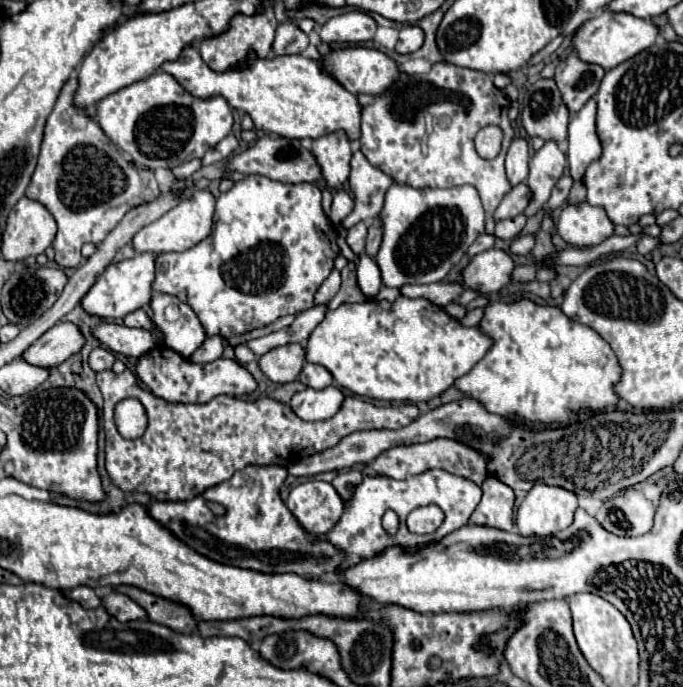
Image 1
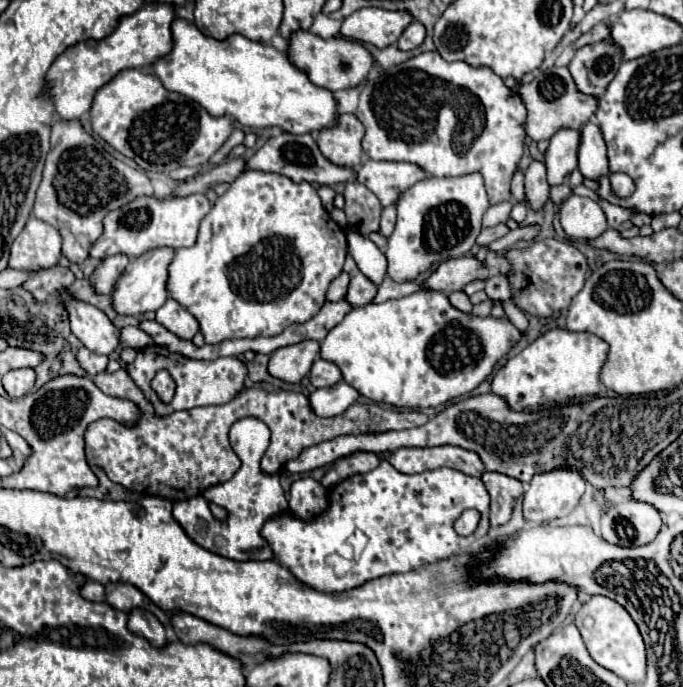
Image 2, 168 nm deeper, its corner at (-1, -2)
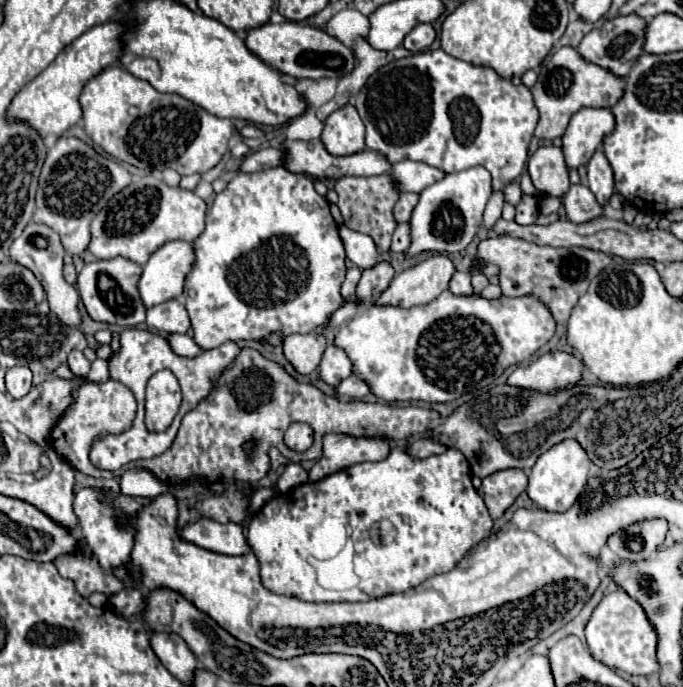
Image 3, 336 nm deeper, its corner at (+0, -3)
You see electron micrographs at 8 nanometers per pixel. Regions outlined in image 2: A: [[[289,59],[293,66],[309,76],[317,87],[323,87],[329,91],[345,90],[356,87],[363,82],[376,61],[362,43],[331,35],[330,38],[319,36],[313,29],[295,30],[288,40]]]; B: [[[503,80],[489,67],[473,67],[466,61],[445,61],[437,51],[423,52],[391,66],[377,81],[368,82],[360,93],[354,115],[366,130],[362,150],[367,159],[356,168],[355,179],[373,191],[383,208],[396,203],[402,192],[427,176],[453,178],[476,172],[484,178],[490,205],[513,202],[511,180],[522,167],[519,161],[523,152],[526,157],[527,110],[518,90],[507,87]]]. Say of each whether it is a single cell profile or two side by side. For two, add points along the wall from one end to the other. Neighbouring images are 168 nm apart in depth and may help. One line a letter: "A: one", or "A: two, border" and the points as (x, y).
A: one
B: two, border (367, 159), (412, 162), (420, 166), (428, 175)

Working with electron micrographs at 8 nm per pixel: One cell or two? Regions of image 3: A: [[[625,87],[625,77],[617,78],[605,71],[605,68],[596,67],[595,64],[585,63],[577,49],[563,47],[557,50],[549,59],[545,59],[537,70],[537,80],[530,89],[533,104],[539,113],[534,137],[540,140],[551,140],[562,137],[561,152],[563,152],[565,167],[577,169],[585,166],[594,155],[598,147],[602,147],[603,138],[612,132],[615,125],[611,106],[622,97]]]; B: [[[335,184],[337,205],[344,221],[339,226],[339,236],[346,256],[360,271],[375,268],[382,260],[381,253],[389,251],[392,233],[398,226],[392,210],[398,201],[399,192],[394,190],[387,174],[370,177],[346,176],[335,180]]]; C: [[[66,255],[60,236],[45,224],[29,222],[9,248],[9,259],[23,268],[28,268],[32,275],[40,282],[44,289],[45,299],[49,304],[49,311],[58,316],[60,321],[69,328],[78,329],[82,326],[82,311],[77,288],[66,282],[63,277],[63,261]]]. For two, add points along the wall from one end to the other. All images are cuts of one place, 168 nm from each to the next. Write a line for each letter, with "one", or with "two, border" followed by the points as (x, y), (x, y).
A: two, border (610, 108), (580, 108), (567, 121), (562, 136)
B: two, border (343, 224), (351, 229), (365, 233), (381, 252)
C: one

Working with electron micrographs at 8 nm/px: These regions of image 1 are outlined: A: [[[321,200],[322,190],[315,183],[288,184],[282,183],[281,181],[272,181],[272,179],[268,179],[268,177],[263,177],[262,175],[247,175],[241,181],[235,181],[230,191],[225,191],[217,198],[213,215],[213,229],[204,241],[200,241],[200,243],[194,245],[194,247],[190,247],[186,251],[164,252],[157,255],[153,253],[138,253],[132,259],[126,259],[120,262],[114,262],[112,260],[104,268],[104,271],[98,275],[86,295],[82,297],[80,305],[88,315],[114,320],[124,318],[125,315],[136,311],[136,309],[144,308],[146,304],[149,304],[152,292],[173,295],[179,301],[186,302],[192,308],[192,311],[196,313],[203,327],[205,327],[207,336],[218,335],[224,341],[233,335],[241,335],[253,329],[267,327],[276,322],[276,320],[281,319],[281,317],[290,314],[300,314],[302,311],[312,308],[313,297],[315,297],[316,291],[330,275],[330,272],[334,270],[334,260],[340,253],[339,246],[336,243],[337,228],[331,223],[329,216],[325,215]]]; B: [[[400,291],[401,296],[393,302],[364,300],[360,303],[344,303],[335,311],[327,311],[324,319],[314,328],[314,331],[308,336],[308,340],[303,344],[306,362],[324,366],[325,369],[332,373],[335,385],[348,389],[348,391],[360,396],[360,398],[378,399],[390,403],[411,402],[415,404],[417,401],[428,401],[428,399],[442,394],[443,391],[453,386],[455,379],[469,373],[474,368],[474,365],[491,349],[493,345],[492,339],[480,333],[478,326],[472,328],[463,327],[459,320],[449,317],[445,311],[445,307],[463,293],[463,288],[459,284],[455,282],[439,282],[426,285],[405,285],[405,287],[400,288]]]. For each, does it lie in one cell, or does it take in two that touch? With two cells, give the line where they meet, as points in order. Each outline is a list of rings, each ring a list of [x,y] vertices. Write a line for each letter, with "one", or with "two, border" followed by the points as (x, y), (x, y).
A: two, border (156, 255), (154, 257), (154, 276), (151, 280), (153, 291)
B: two, border (401, 295), (404, 294), (409, 298), (426, 298), (444, 308)

